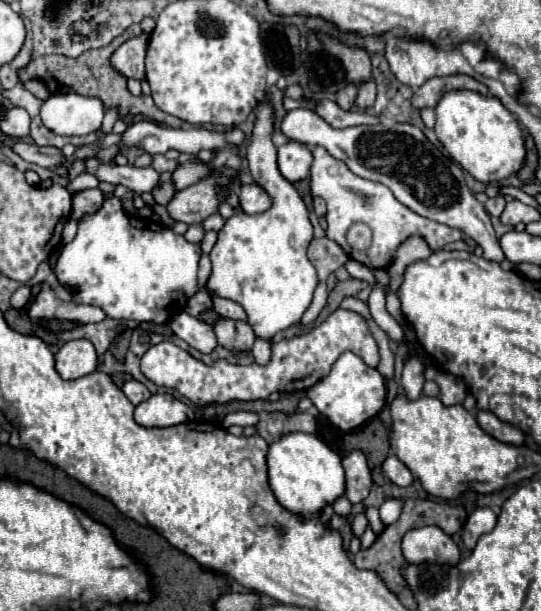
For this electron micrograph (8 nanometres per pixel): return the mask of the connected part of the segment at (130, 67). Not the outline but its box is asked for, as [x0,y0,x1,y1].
[111,33,149,79]

